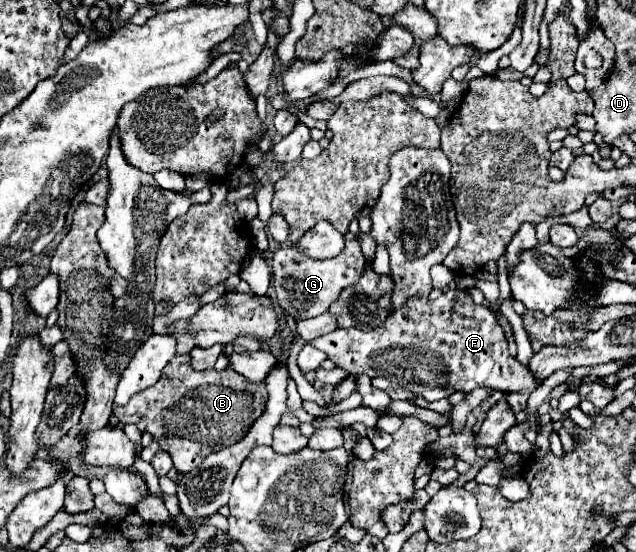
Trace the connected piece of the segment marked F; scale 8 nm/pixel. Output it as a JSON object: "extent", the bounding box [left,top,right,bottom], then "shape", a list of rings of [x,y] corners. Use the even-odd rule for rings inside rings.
{"extent":[312,290,536,398],"shape":[[[446,290],[438,298],[420,296],[410,298],[400,310],[394,310],[386,322],[374,330],[362,332],[358,328],[340,328],[330,334],[312,340],[312,346],[326,352],[328,358],[348,374],[366,374],[370,378],[384,376],[396,378],[400,386],[410,388],[426,398],[430,398],[436,386],[450,388],[456,392],[470,392],[478,386],[494,388],[500,392],[514,392],[514,390],[536,390],[536,378],[528,368],[524,368],[514,356],[508,352],[508,342],[504,336],[502,326],[498,324],[496,316],[482,304],[474,304],[466,290]]]}

